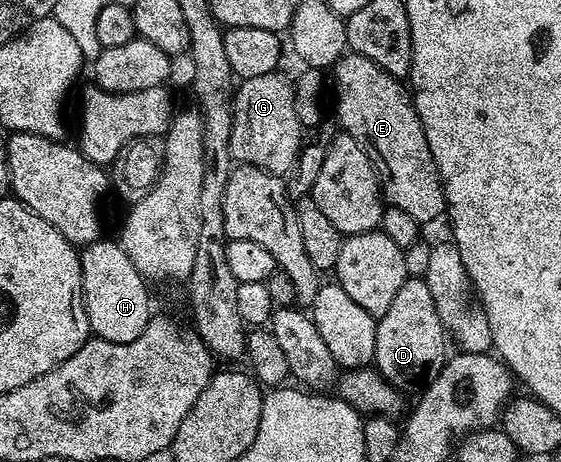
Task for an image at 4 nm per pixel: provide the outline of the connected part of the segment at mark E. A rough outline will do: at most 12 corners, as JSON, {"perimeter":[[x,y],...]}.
{"perimeter":[[354,53],[333,68],[335,115],[390,206],[447,209],[411,92]]}

